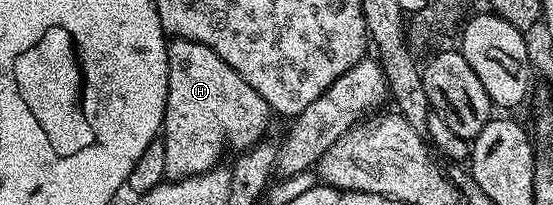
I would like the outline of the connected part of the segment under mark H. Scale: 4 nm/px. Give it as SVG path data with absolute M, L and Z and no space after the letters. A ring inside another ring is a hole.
M172 38L167 45L167 108L163 118L161 138L165 145L165 176L168 180L188 179L200 175L216 166L223 155L223 143L235 147L236 152L245 151L253 144L260 142L267 131L267 122L273 119L269 104L253 89L253 85L245 85L237 73L209 45L201 45L197 41Z

